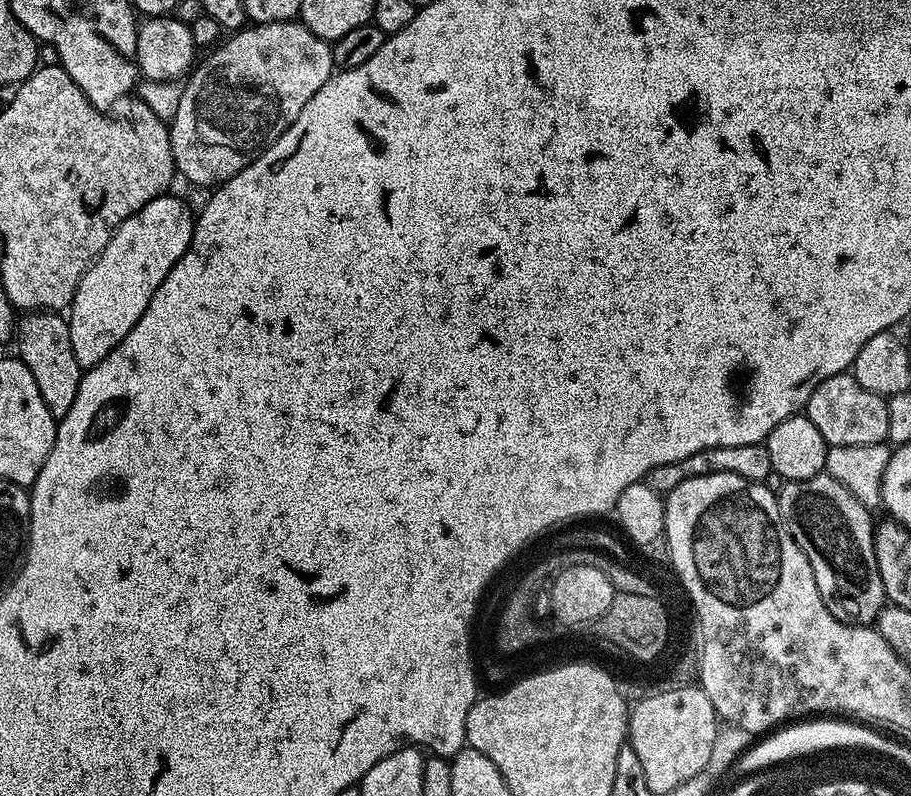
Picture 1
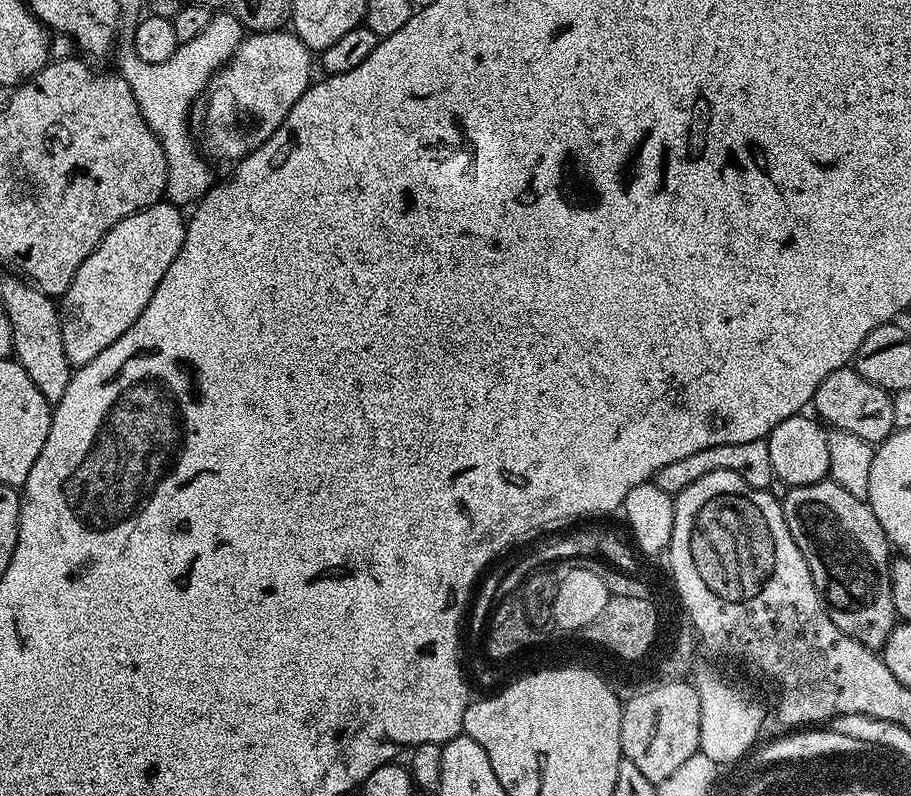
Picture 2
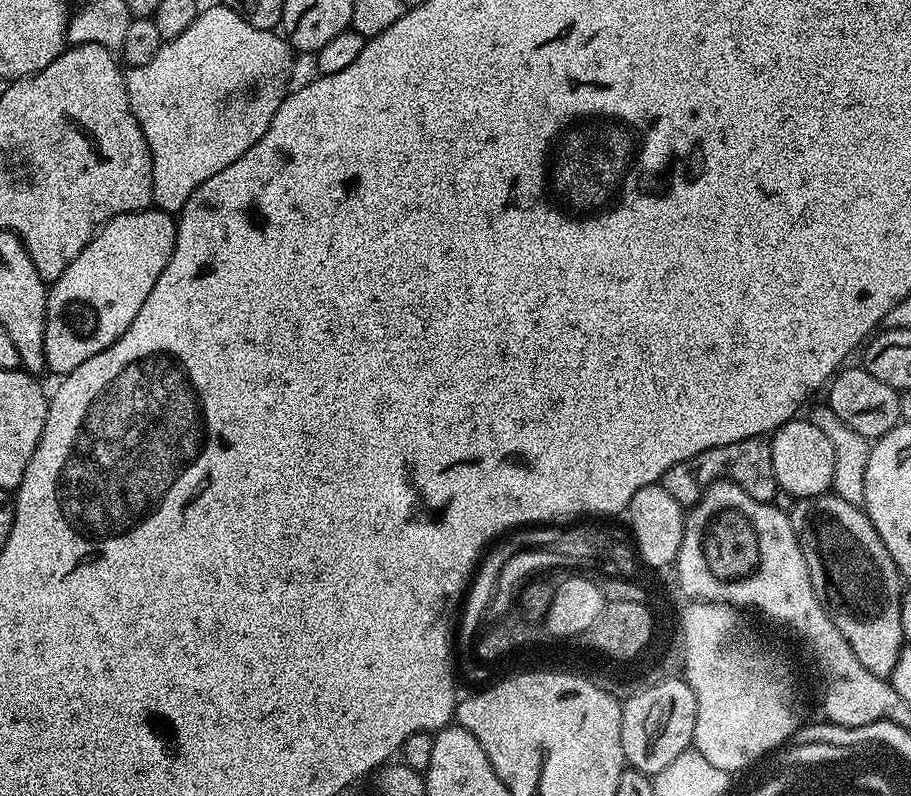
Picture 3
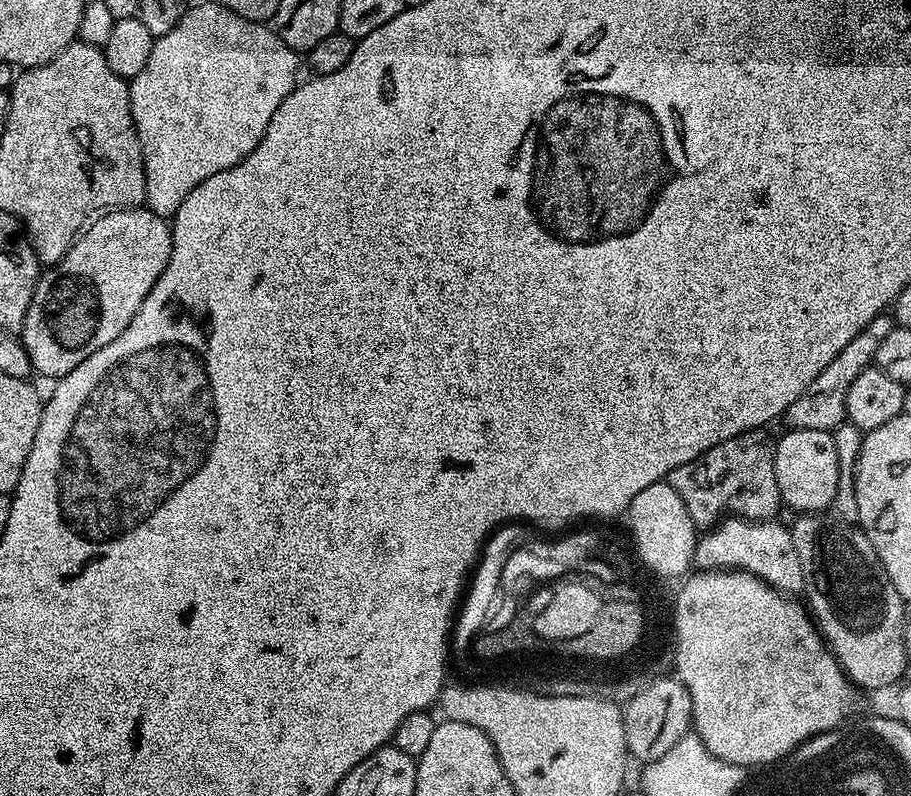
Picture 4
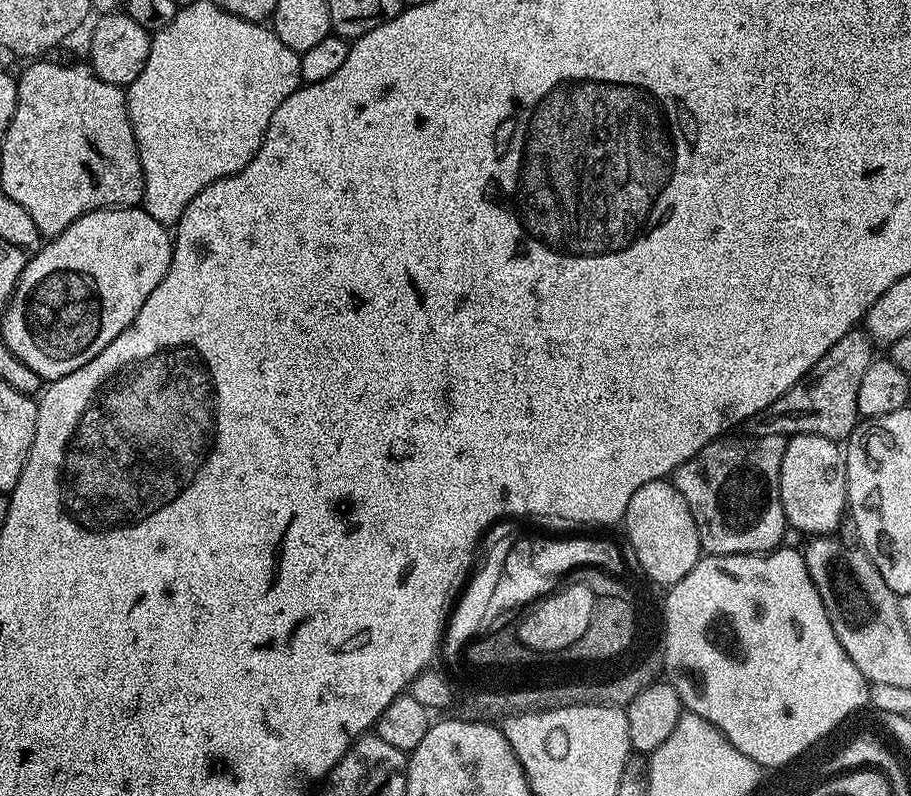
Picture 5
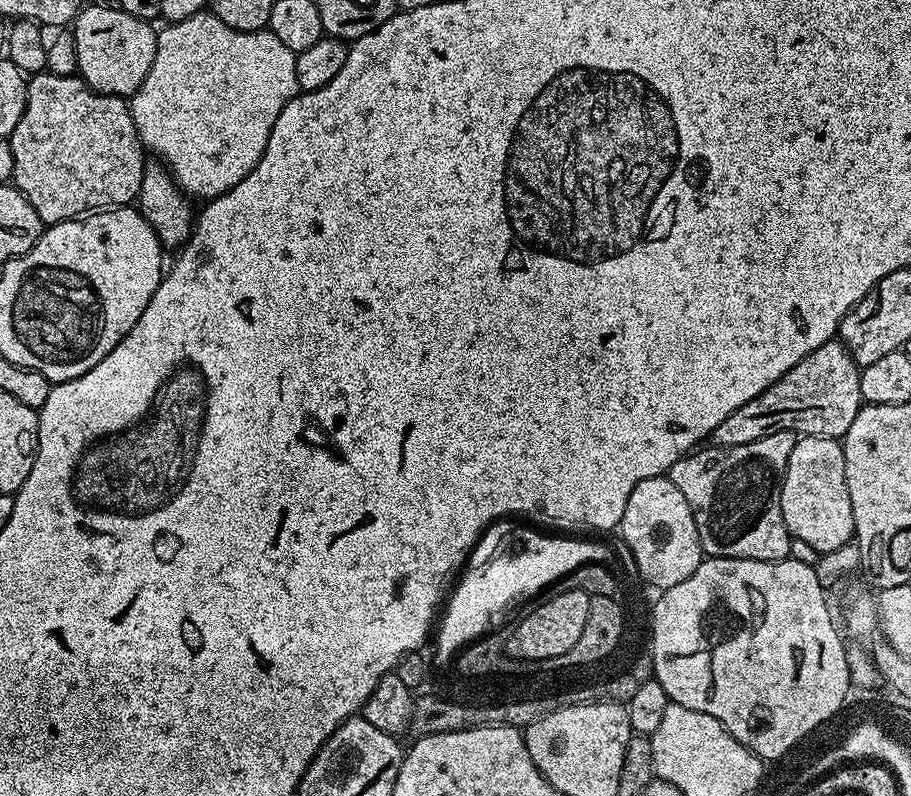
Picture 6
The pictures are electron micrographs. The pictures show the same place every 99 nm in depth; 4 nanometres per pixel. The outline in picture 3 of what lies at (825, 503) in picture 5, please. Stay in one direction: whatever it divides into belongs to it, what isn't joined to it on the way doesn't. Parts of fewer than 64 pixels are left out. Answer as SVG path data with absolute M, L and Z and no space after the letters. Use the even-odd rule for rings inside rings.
M793 418L786 421L783 426L771 433L770 443L776 486L783 495L785 492L786 495L792 496L791 498L805 500L811 496L823 496L831 489L834 478L834 446L830 446L830 438L826 438L826 434L822 434L822 430L818 430L818 426L814 426L811 419Z

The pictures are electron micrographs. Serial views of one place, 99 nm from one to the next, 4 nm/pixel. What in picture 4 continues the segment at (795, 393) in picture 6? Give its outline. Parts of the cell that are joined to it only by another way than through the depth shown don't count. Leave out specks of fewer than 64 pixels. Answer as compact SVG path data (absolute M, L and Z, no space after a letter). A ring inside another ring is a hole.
M881 314L873 318L861 332L854 334L849 344L844 349L838 350L838 358L834 358L834 362L830 362L830 366L826 366L826 370L822 370L822 374L818 374L814 382L810 382L801 396L794 398L792 405L784 411L782 424L785 425L783 427L788 430L801 428L802 430L826 430L833 433L839 424L845 423L846 394L850 394L850 385L853 384L854 378L858 378L858 374L862 374L862 370L873 367L878 346L882 346L886 334L890 334L893 327L893 317Z

